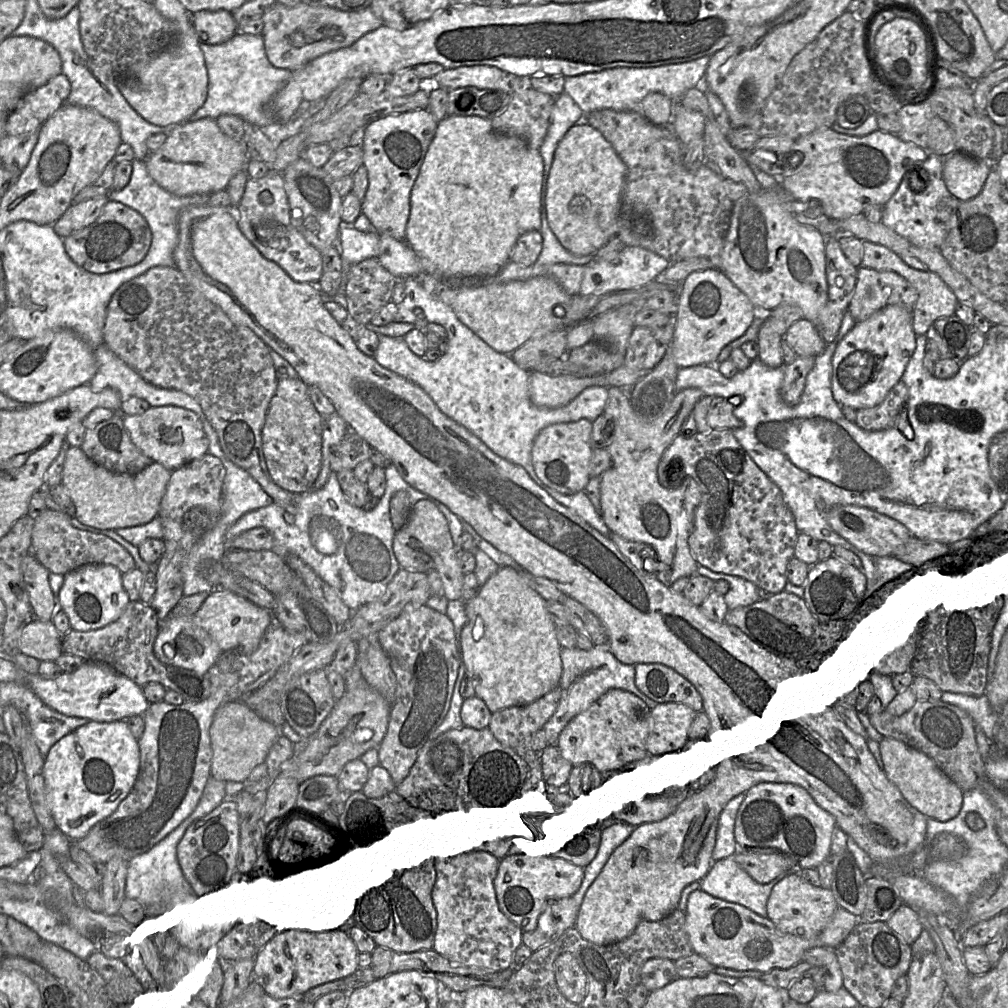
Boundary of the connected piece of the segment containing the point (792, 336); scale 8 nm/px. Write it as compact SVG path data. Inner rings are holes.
M807 319L795 322L783 336L786 342L800 357L817 357L826 348L814 324Z

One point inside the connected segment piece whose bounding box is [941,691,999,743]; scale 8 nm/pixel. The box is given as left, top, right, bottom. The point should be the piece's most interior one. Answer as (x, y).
(978, 707)

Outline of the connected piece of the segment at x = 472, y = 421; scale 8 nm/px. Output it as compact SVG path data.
M466 325L461 326L471 337L462 335L457 329L457 334L452 335L453 339L448 339L446 353L437 361L427 361L424 357L414 354L404 337L385 335L379 335L379 345L373 358L382 367L420 386L443 414L478 437L496 455L523 467L531 479L553 499L610 538L611 531L585 491L564 495L551 489L539 479L532 464L532 447L538 433L545 427L557 423L577 422L581 419L593 423L605 410L608 387L588 387L563 407L537 407L529 397L530 371L520 368L510 355L495 351Z

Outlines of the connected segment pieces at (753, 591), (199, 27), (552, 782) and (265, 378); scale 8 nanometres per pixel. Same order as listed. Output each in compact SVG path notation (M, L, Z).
M698 565L696 574L708 577L714 582L729 583L730 589L724 595L729 610L751 606L763 598L763 592L757 586L741 577L716 573L700 565Z
M227 10L195 12L192 24L199 42L209 45L225 43L238 32L237 23Z
M548 746L540 759L549 793L568 797L568 788L573 777L572 765L561 755L557 746Z
M157 266L115 291L107 307L103 339L112 352L147 382L157 387L182 391L194 398L216 431L225 457L247 471L274 503L293 516L297 513L298 494L281 488L272 480L262 451L262 429L278 380L270 348L250 328L232 322L217 304L191 285L176 267Z

